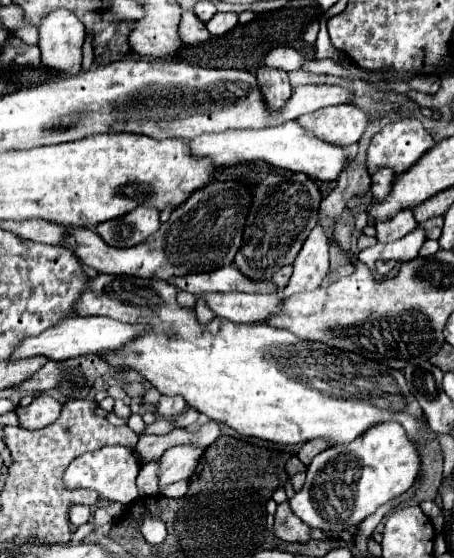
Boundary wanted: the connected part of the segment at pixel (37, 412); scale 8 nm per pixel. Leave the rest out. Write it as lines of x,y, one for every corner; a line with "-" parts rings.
40,395
34,397
34,401
28,407
16,407
16,415
20,417
20,427
26,429
42,429
54,419
58,419
62,405
50,397
50,395

